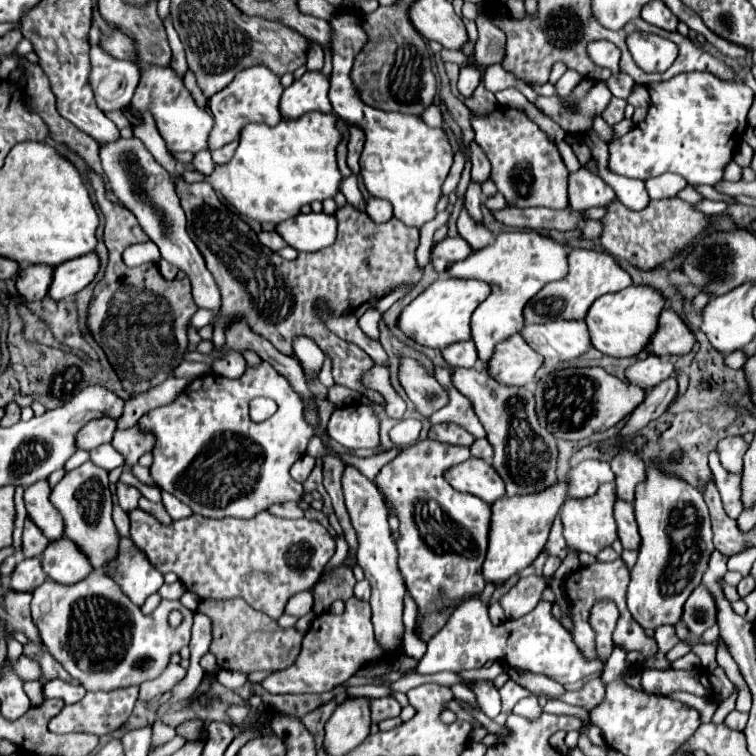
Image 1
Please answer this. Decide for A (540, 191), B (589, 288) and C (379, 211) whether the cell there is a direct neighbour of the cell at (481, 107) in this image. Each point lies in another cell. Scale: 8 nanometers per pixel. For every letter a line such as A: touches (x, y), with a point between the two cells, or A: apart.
A: touches (488, 113)
B: apart
C: apart

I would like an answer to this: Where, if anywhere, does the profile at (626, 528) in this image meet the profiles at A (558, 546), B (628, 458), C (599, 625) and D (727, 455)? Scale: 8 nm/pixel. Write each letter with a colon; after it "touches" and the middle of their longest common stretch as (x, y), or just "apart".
A: apart
B: touches (624, 500)
C: apart
D: apart

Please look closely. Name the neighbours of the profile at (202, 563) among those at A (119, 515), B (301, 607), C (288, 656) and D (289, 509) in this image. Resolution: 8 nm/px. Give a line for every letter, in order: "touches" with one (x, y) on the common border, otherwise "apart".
A: touches (129, 524)
B: touches (294, 595)
C: touches (245, 601)
D: touches (283, 517)

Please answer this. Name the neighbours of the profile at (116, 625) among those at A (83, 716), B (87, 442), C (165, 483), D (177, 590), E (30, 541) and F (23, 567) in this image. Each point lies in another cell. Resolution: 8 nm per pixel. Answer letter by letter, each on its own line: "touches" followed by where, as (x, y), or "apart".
A: touches (112, 689)
B: apart
C: apart
D: touches (170, 599)
E: apart
F: touches (39, 585)

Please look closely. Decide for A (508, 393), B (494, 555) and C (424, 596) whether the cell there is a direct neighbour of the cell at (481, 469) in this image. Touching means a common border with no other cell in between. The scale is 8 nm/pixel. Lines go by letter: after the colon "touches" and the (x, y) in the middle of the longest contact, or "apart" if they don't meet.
A: touches (499, 477)
B: touches (498, 499)
C: touches (458, 489)

